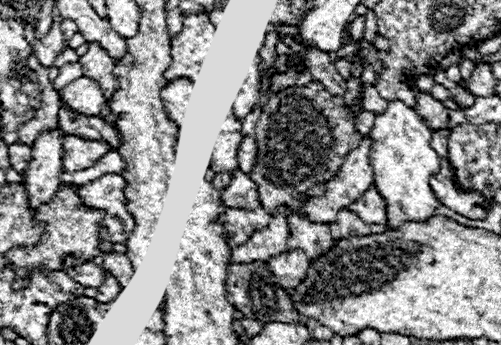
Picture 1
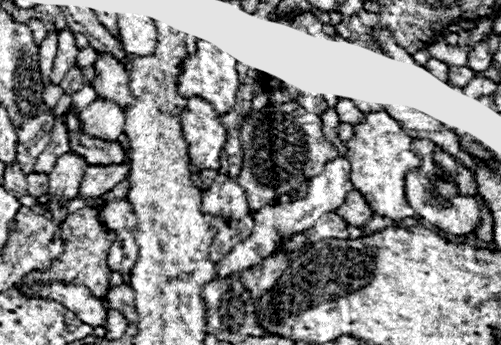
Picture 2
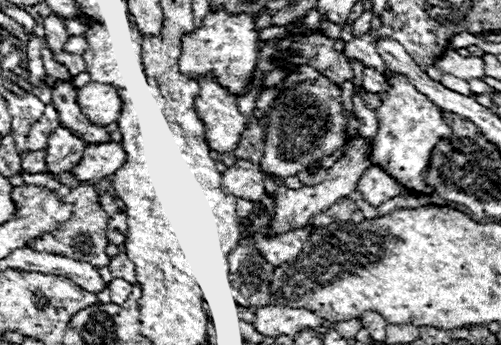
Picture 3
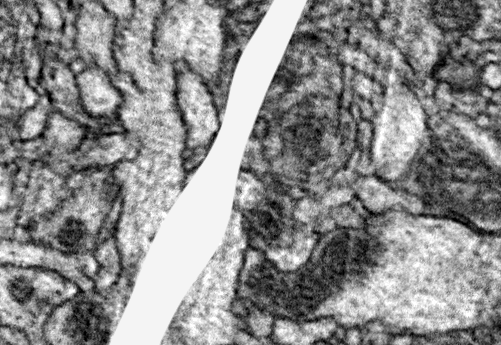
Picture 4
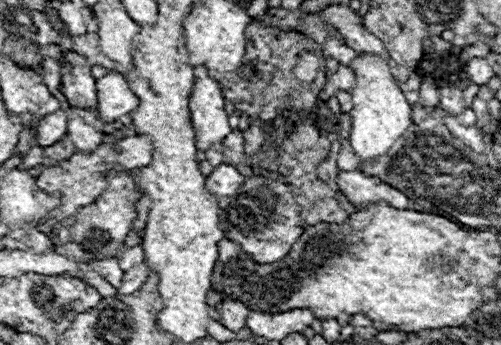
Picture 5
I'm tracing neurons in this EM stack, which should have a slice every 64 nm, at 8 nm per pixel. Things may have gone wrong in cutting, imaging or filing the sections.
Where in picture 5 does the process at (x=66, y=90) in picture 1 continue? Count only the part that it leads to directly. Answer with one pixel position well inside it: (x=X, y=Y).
(x=116, y=99)

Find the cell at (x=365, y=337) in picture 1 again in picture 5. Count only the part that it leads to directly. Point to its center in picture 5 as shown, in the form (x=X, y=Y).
(x=362, y=325)

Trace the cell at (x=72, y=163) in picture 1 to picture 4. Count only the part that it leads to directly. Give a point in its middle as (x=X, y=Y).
(x=108, y=150)

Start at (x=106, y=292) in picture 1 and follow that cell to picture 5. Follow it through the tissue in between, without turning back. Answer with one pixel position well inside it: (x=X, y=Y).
(x=135, y=279)

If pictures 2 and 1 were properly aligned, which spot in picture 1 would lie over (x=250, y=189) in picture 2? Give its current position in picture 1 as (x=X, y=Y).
(x=265, y=184)

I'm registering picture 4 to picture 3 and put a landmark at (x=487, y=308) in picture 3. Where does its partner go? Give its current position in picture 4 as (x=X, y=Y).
(x=473, y=316)

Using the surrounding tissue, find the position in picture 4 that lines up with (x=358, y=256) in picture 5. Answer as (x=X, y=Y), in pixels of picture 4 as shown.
(x=375, y=261)

